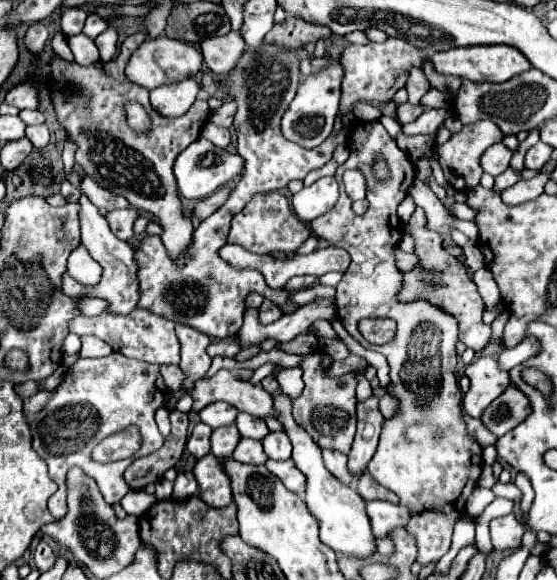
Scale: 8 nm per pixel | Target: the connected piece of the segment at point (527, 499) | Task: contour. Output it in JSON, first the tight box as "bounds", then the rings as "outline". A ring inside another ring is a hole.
{"bounds":[514,472,534,525],"outline":[[[519,472],[514,483],[524,495],[522,497],[522,515],[524,515],[524,525],[526,525],[526,517],[528,517],[528,511],[530,511],[530,503],[534,499],[534,491],[532,491],[530,481],[524,473]]]}

